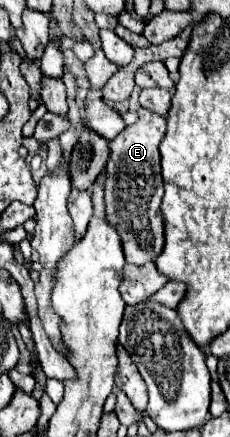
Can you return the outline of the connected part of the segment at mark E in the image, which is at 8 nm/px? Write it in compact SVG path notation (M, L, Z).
M144 108L138 110L138 122L126 126L110 142L110 160L106 164L104 200L106 200L106 222L116 228L122 240L126 262L146 264L156 260L164 248L164 218L160 202L164 196L164 182L160 170L158 144L166 132L166 118L152 114Z

